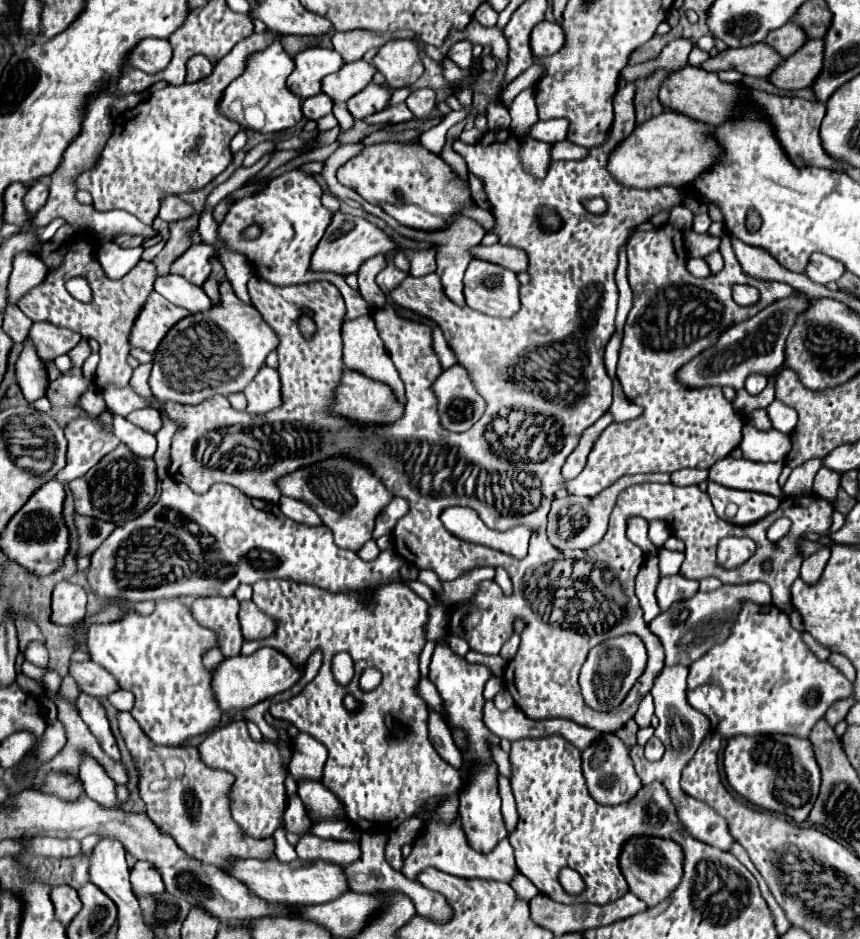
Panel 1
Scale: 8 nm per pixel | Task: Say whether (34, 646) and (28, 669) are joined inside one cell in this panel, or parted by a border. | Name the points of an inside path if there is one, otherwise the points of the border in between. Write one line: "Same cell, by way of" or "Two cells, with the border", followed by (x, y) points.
Two cells, with the border (26, 660), (40, 668), (48, 667)

